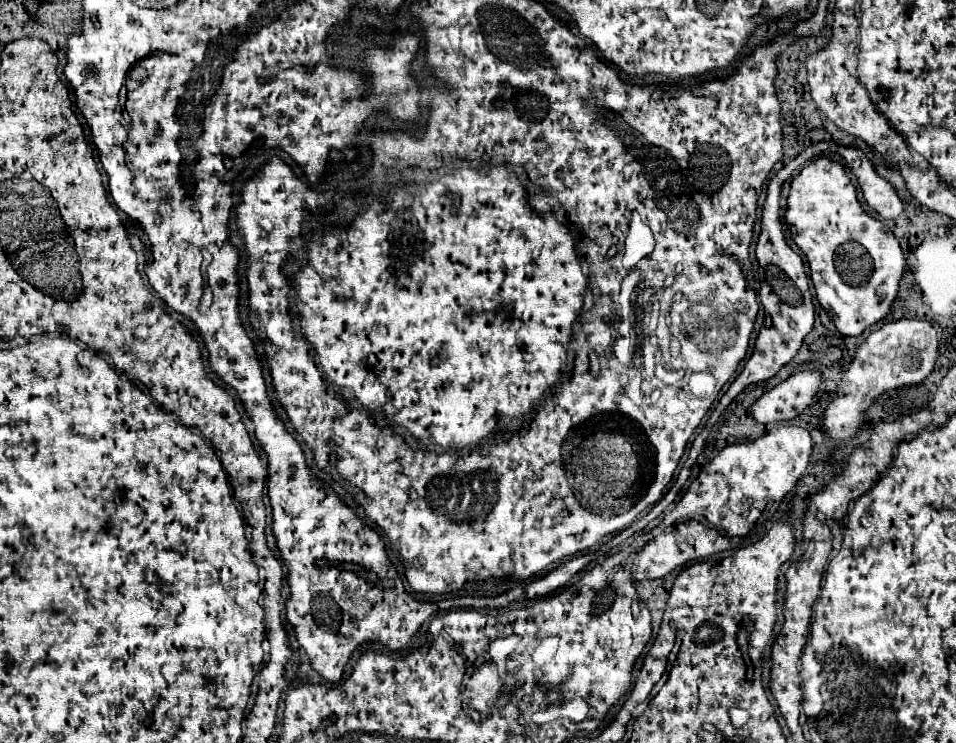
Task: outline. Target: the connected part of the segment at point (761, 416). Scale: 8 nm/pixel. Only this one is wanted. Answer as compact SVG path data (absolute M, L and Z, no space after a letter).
M805 369L789 379L781 381L767 393L763 393L751 407L757 423L777 423L787 421L803 413L803 409L813 401L823 383L823 375L817 369Z

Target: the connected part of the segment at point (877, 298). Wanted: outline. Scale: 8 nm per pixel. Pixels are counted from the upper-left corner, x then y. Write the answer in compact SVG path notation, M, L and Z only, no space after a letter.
M819 157L793 175L791 191L787 197L785 221L789 223L793 241L809 261L817 299L821 307L827 311L827 315L833 319L839 333L857 337L865 329L873 327L889 315L891 305L897 297L899 281L907 269L905 255L891 229L883 221L877 221L863 211L857 199L857 189L847 177L845 165L841 161Z

